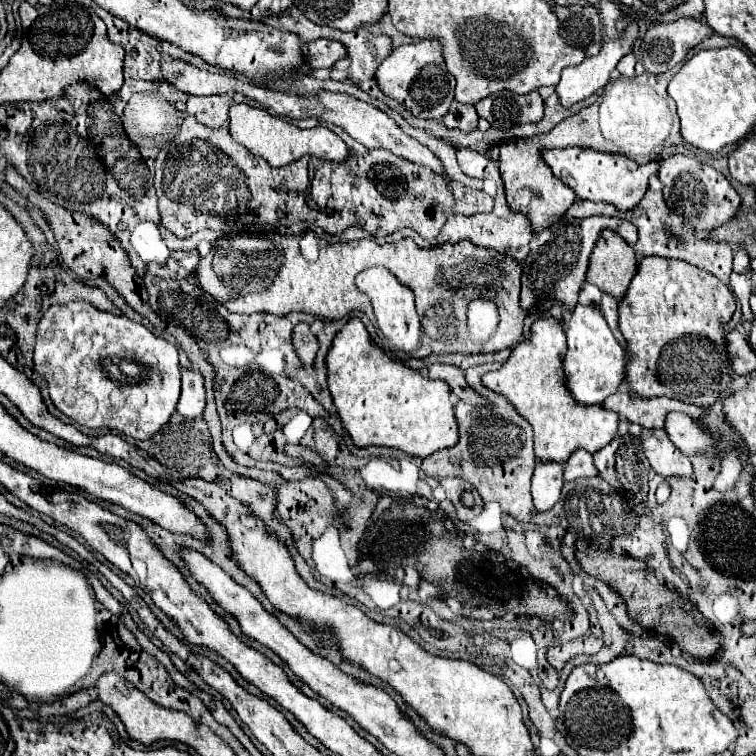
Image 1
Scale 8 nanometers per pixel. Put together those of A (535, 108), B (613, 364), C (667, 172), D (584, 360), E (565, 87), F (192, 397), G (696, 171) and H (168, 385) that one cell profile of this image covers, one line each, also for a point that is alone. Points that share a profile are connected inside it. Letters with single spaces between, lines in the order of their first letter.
A
B D
C G
E
F
H

